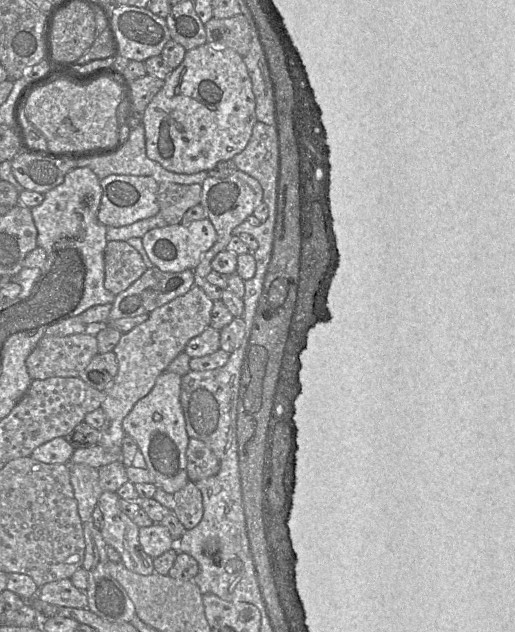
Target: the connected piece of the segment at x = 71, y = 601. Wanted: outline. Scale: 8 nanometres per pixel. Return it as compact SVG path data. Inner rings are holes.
M62 579L41 586L36 597L52 605L80 609L88 608L86 593L77 589L70 579Z

